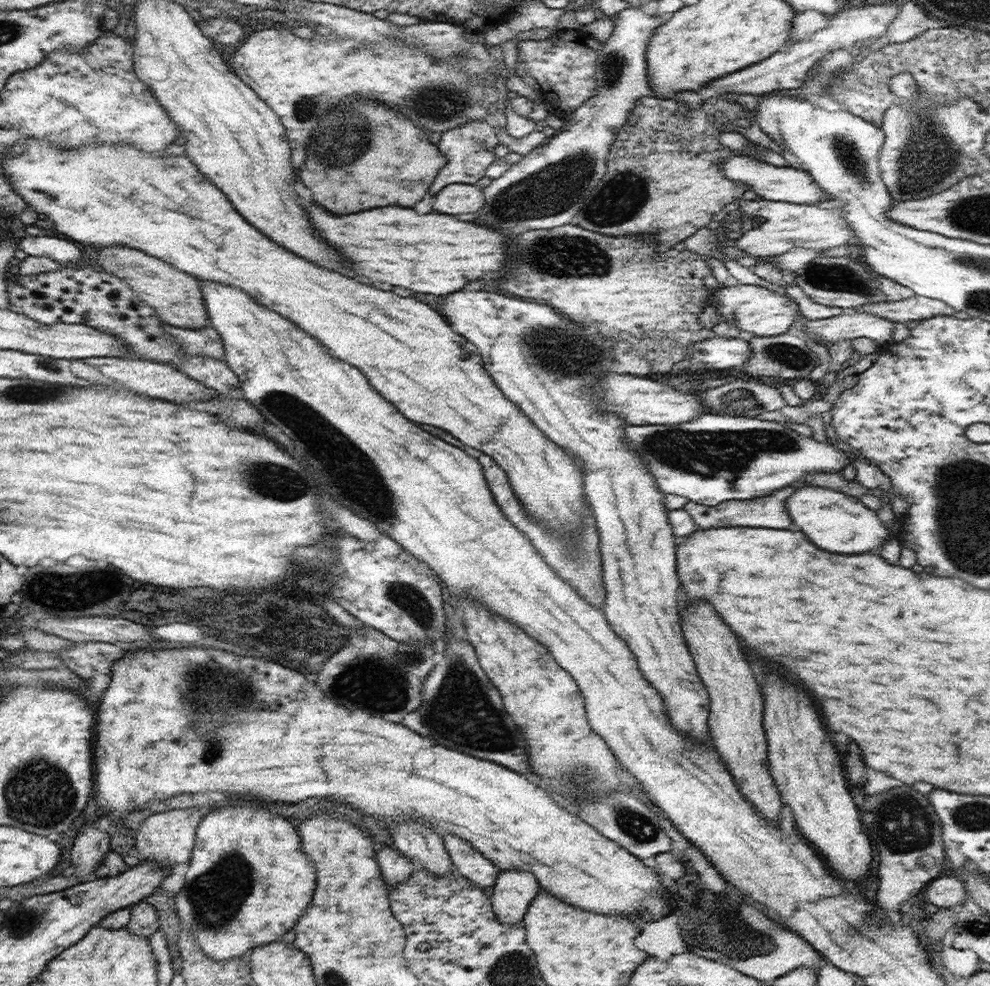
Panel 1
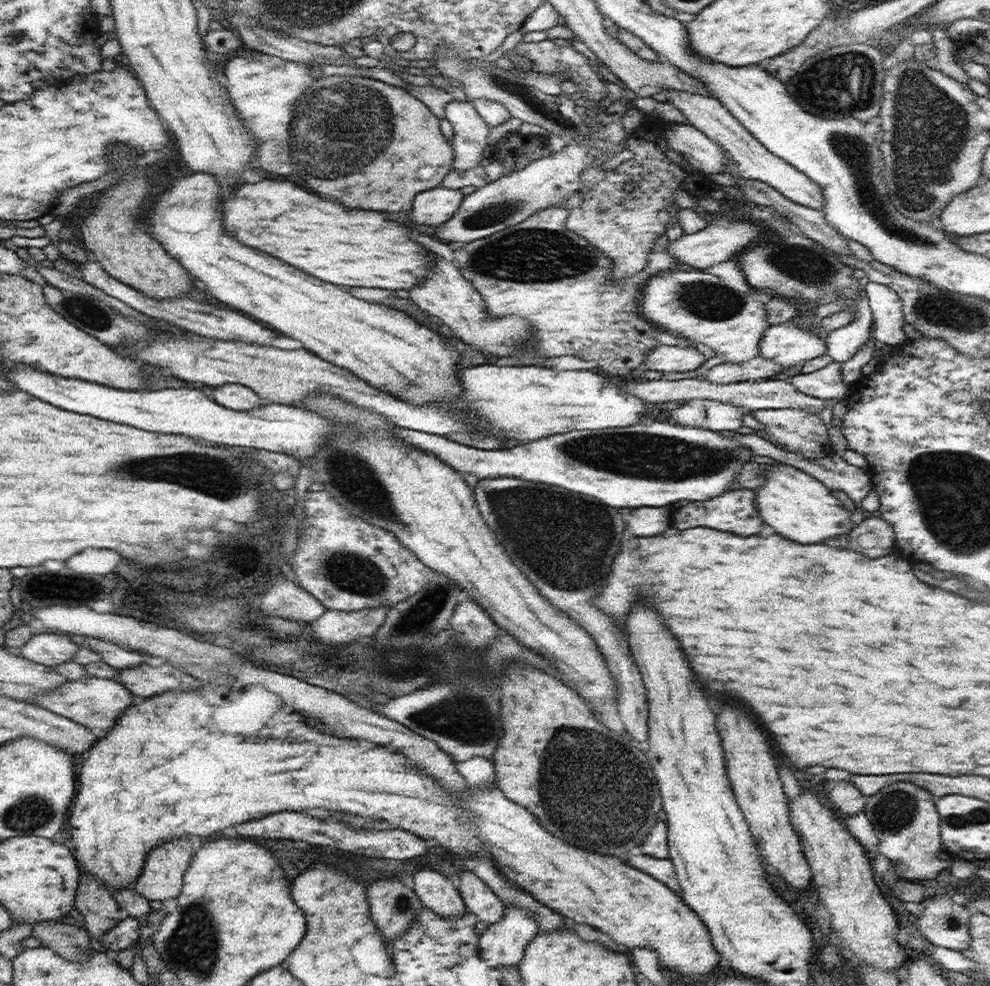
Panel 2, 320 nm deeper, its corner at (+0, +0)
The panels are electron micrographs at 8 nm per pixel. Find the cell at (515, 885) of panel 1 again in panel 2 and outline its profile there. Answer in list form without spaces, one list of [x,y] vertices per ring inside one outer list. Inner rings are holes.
[[[505,906],[505,913],[502,920],[490,925],[484,933],[479,936],[479,949],[482,960],[488,962],[491,970],[495,970],[499,966],[519,966],[521,960],[524,958],[526,947],[531,940],[539,933],[539,928],[535,918],[535,914],[521,906]]]

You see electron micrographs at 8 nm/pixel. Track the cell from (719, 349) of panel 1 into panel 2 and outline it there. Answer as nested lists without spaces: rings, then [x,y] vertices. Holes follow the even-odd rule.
[[[658,346],[647,354],[640,368],[661,373],[686,372],[699,368],[704,362],[704,355],[696,351],[696,347]]]

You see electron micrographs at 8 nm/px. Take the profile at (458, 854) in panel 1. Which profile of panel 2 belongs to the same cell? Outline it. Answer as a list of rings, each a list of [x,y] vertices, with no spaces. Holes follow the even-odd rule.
[[[467,869],[458,874],[460,877],[459,894],[466,905],[467,912],[476,915],[478,921],[494,924],[505,913],[505,904],[494,891],[472,870]]]

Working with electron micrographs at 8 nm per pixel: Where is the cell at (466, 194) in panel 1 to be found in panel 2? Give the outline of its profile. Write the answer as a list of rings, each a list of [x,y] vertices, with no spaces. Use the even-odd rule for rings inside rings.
[[[434,188],[418,194],[414,200],[412,218],[418,224],[444,224],[450,220],[465,196],[460,189]]]

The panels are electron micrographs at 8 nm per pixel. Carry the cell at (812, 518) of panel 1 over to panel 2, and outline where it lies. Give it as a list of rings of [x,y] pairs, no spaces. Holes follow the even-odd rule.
[[[784,463],[769,465],[766,480],[756,491],[756,504],[760,518],[766,524],[800,544],[816,544],[852,530],[850,512],[832,495],[831,489],[803,470]]]

